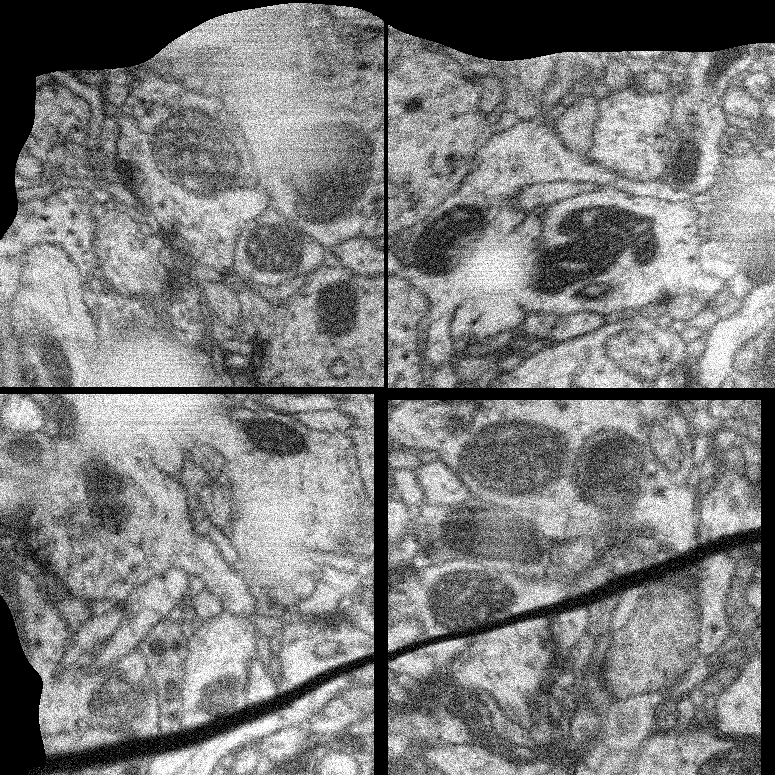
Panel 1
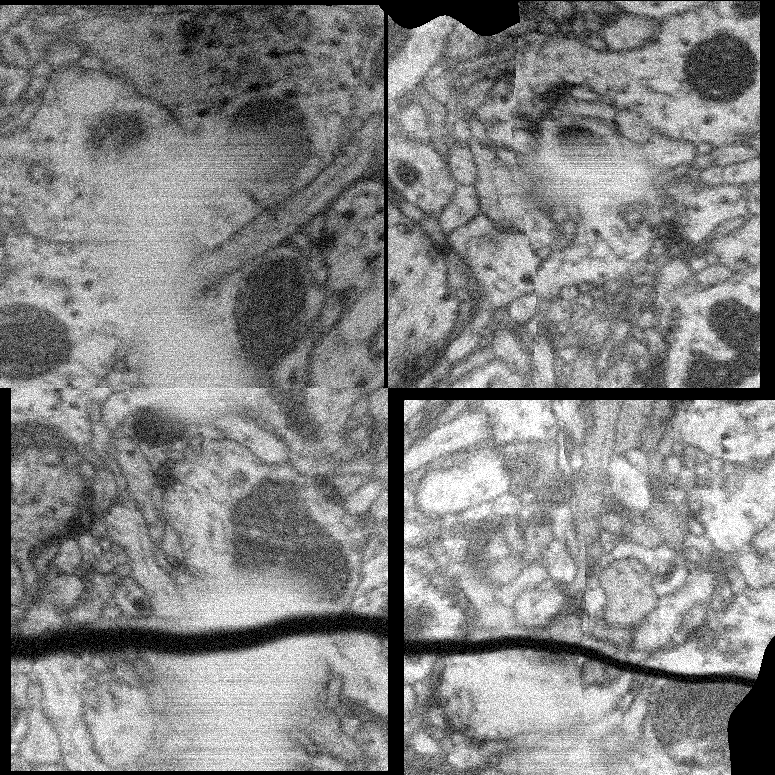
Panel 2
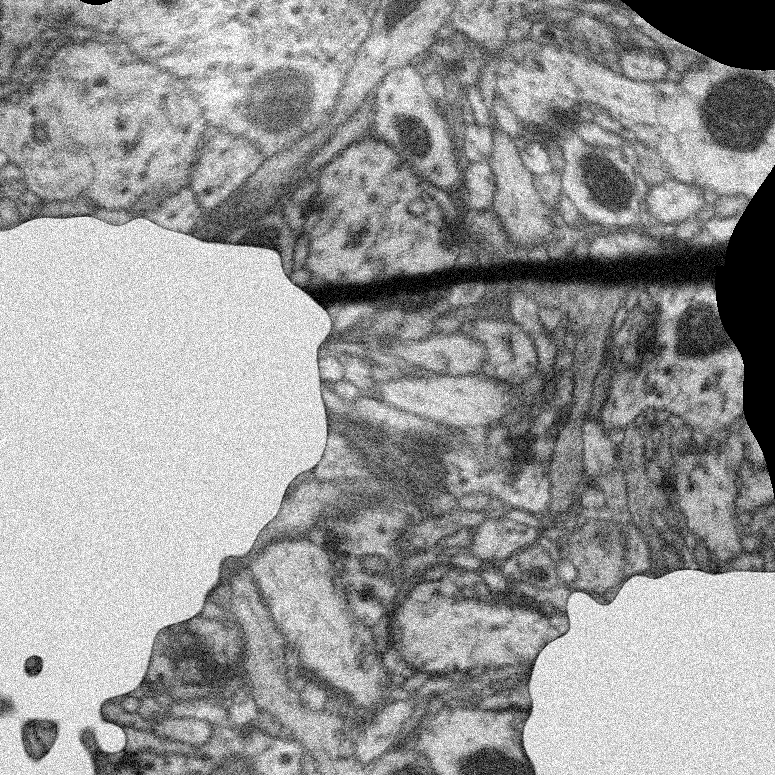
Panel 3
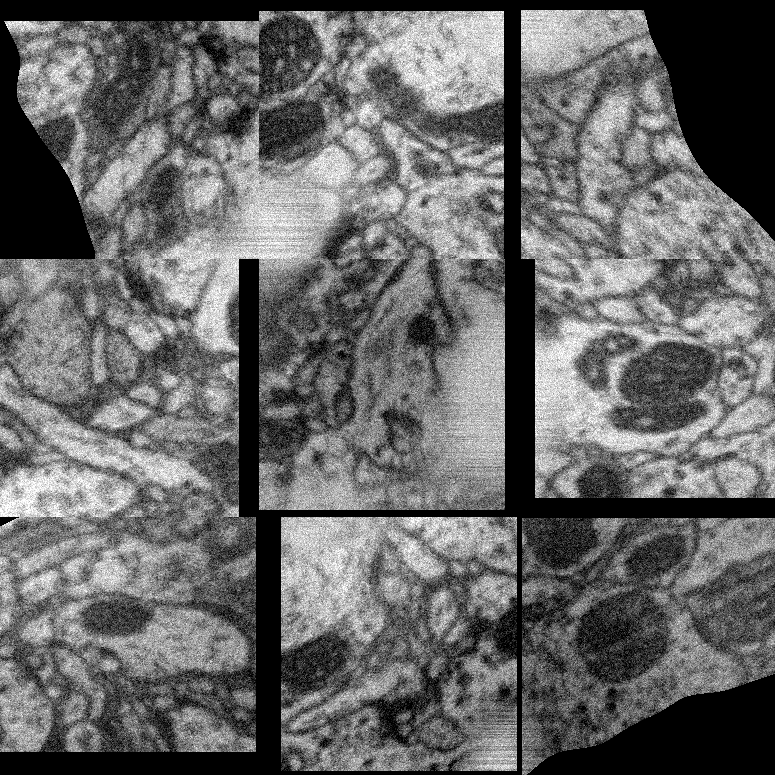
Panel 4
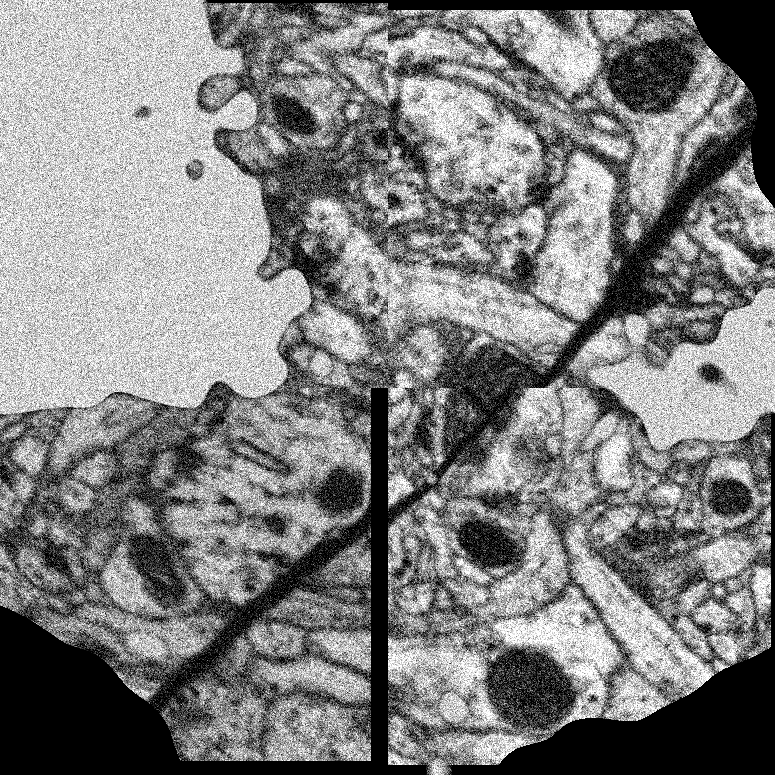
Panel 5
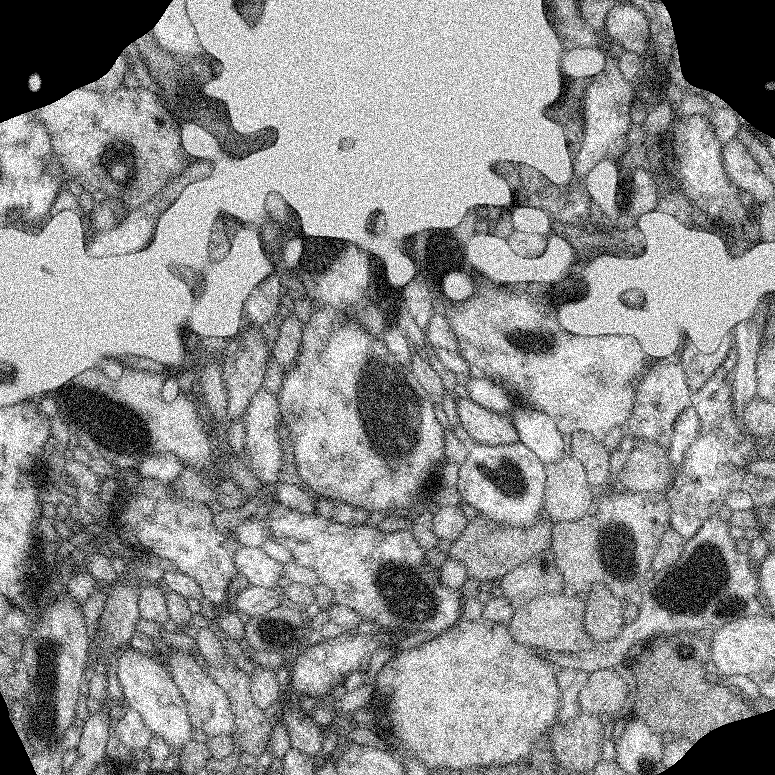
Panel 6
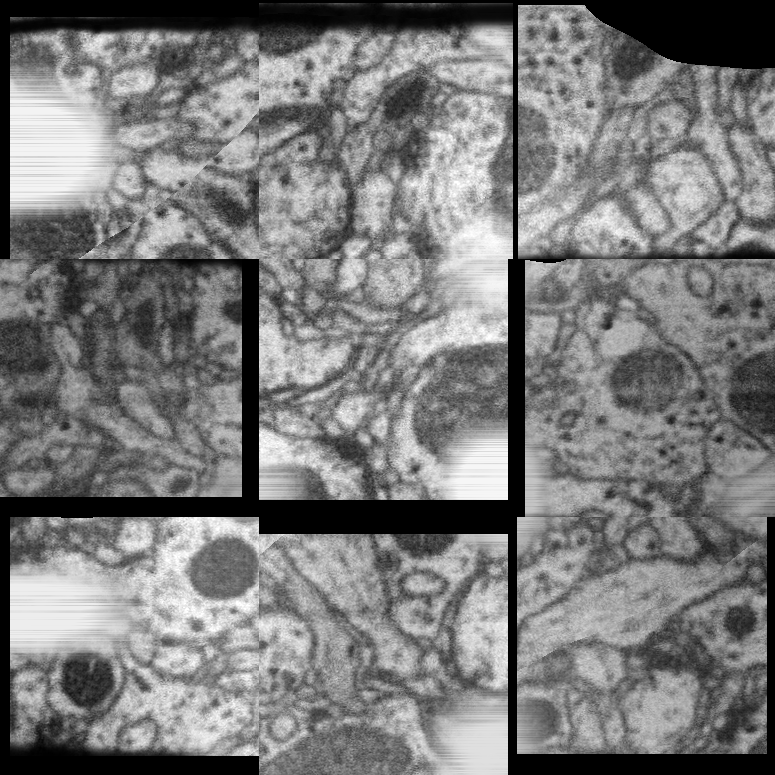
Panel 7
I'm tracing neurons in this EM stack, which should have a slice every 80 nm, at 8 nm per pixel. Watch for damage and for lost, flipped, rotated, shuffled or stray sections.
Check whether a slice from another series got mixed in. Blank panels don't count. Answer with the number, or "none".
6

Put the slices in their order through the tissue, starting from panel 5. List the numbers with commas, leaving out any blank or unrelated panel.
5, 3, 2, 7, 4, 1

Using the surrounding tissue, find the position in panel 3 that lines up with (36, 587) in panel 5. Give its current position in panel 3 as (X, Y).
(456, 32)

